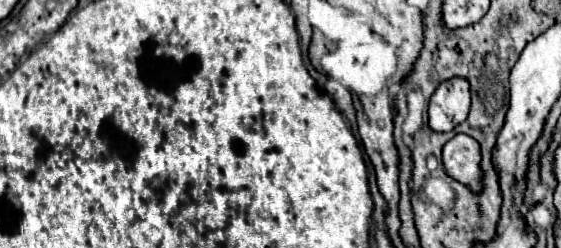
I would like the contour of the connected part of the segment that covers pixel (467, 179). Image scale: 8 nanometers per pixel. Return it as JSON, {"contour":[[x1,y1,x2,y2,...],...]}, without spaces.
{"contour":[[456,134,448,140,442,150,442,160,452,178,464,182,470,190,480,190,480,146,472,136]]}

